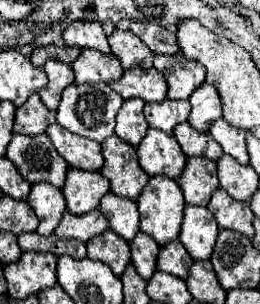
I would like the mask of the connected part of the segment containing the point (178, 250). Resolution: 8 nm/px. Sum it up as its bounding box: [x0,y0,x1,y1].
[157,239,195,279]

